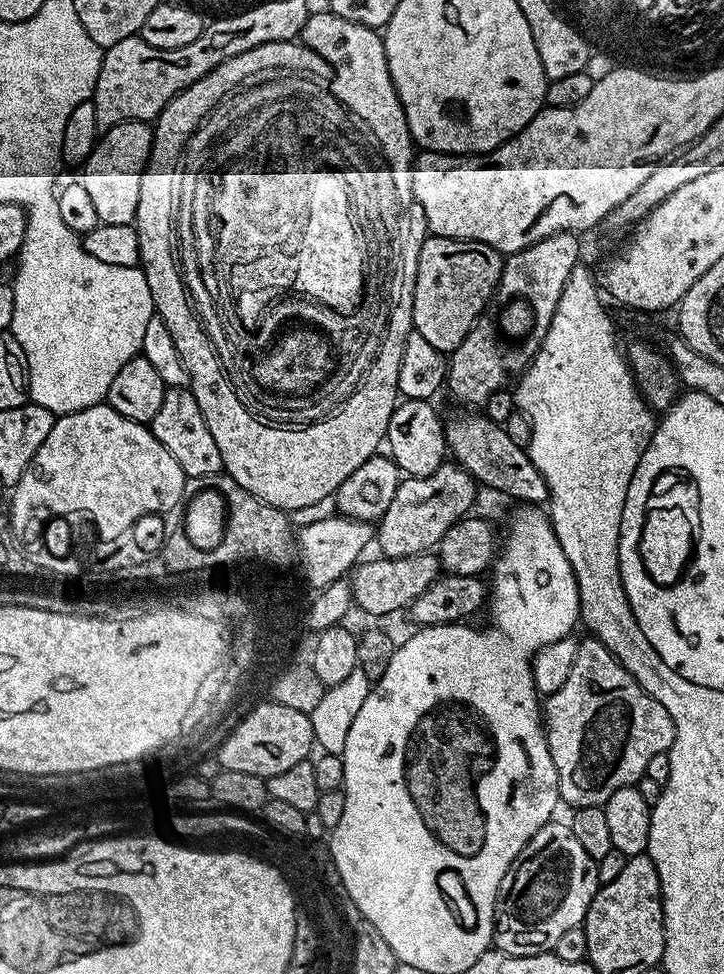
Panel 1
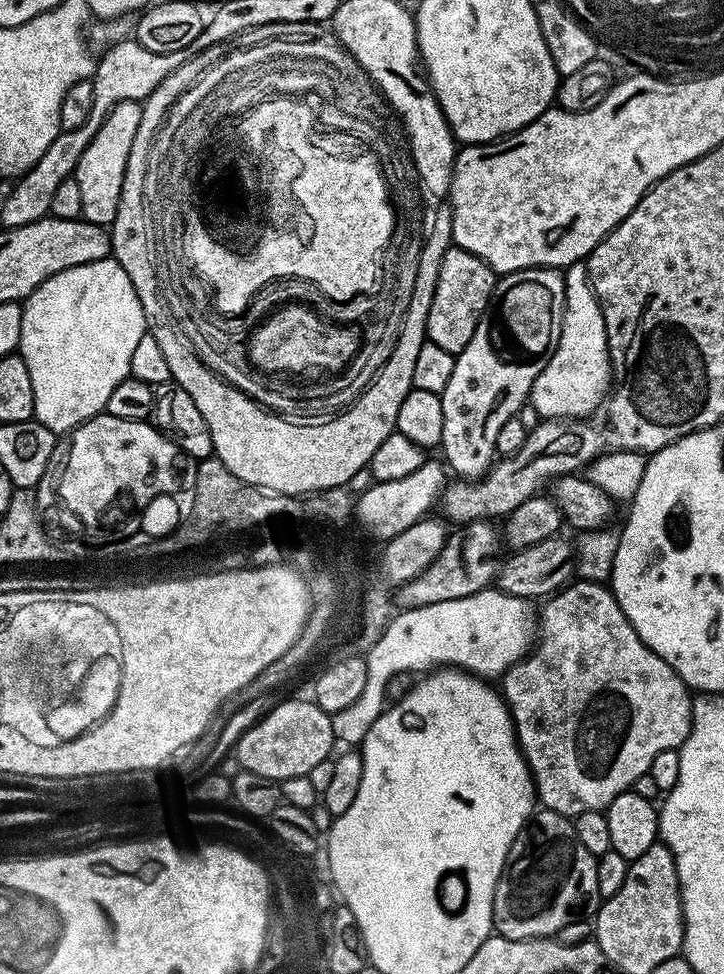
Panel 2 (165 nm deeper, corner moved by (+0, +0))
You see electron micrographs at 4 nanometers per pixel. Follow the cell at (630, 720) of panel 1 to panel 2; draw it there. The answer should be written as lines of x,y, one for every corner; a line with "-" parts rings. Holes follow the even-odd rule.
577,579
575,583
568,589
565,587
563,590
557,591
547,601
549,604
545,606
544,612
542,608
539,613
538,647
534,654
521,660
519,664
515,664
502,676
502,681
504,680
502,695
508,701
508,709
512,711
512,721
516,724
516,738
520,742
521,750
524,751
528,767
532,770
539,803
547,811
557,812
569,818
574,818
586,810
595,812
606,810
610,806
610,802
614,802
614,798
629,791
638,782
638,778
648,775
650,764
654,762
654,758
658,754
662,754
662,750
678,750
686,742
692,729
690,689
682,677
665,660
658,658
658,654
651,652
640,641
640,635
634,631
632,623
624,617
624,612
616,603
616,597
603,583
582,579

